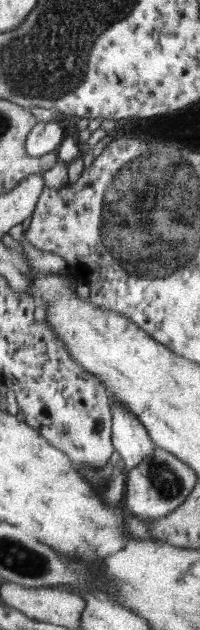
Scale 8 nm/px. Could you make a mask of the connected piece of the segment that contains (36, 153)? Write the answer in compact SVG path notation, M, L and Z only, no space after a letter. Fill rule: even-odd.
M57 118L51 121L37 121L26 139L28 155L40 158L56 153L63 141L63 129L57 123Z

